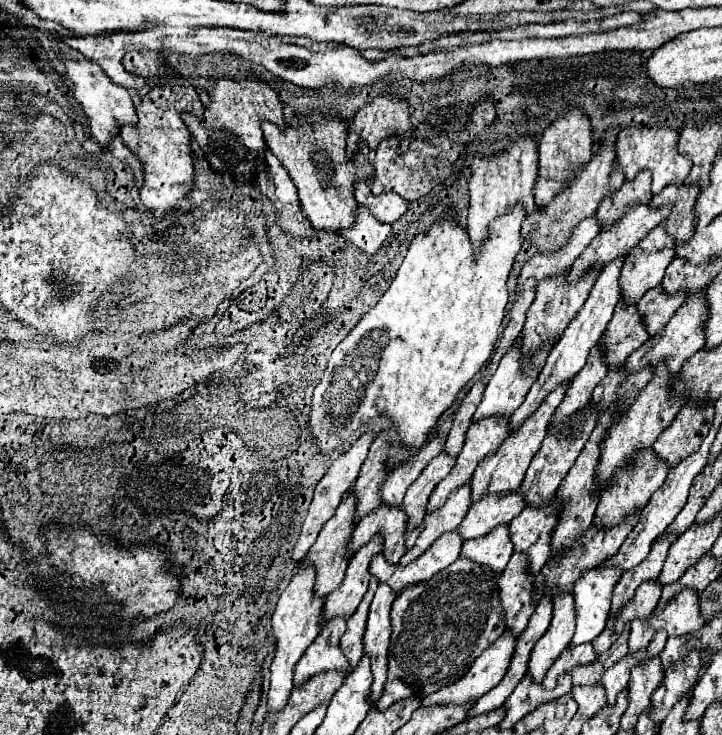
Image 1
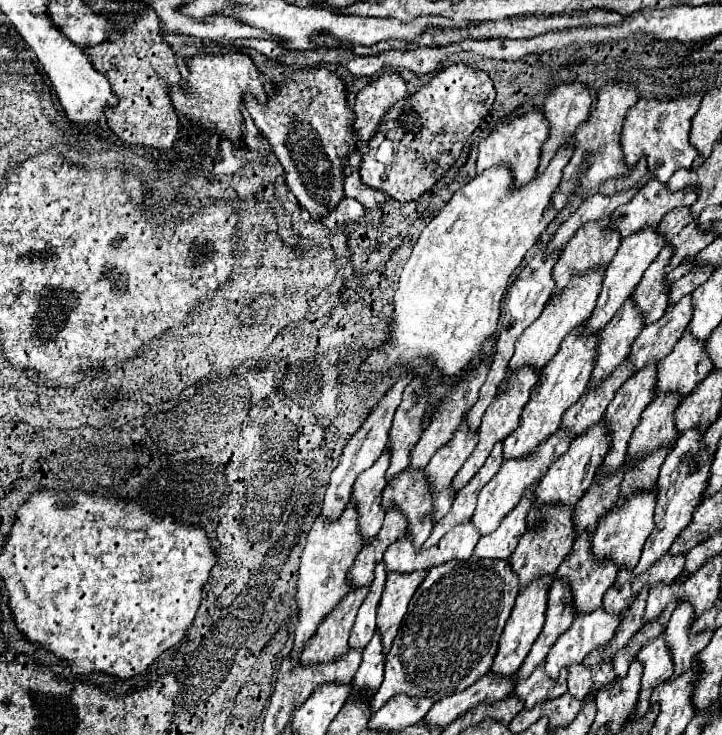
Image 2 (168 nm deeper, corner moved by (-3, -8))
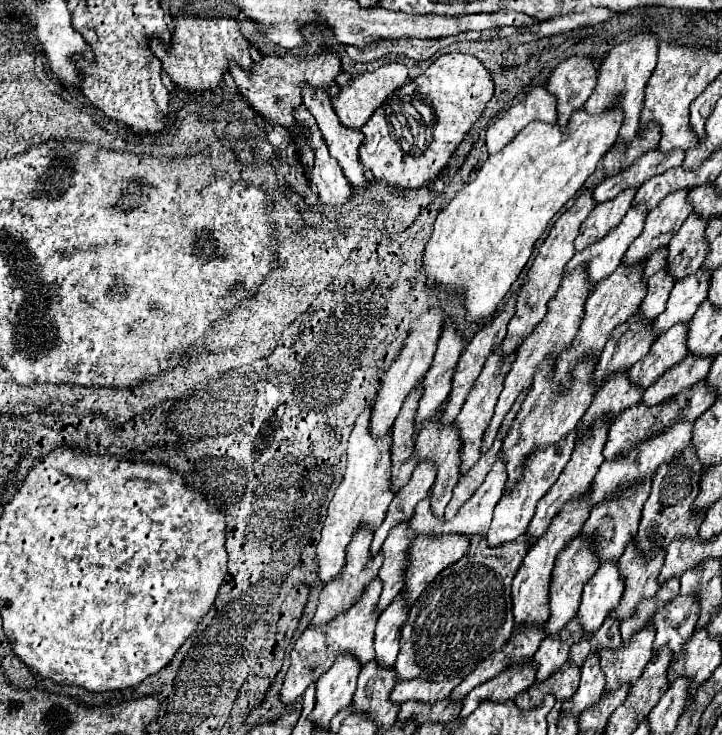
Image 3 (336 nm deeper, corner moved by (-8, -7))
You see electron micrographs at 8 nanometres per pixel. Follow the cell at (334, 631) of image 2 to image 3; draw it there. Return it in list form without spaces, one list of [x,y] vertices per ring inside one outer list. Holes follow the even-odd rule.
[[[356,531],[354,539],[350,541],[350,547],[346,547],[346,567],[342,569],[342,575],[338,575],[338,579],[332,579],[320,591],[318,609],[316,609],[316,615],[312,619],[312,625],[324,625],[324,623],[332,621],[338,613],[346,611],[346,607],[350,607],[362,595],[364,587],[378,575],[378,571],[382,567],[382,551],[378,555],[370,555],[372,533],[374,531]]]

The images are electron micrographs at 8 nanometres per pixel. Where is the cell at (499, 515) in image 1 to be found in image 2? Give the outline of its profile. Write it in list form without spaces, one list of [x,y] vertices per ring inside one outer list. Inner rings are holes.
[[[557,430],[555,436],[551,436],[547,442],[543,442],[533,456],[527,456],[521,460],[505,460],[501,464],[497,474],[479,492],[477,508],[475,508],[475,514],[471,520],[475,524],[475,528],[481,532],[481,536],[495,532],[495,528],[501,524],[501,520],[521,502],[521,496],[525,496],[525,490],[529,490],[533,484],[541,482],[541,476],[545,476],[545,472],[551,468],[553,460],[557,460],[559,456],[563,456],[569,450],[569,444],[571,444],[569,434],[563,430]]]

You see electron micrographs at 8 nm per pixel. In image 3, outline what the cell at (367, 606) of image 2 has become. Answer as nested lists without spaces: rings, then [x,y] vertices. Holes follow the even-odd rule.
[[[400,523],[390,531],[386,537],[382,551],[384,551],[384,565],[378,573],[382,579],[382,595],[378,609],[384,611],[392,599],[402,591],[404,583],[404,571],[406,571],[406,551],[410,551],[410,543],[416,539],[414,531],[410,531],[410,523]]]

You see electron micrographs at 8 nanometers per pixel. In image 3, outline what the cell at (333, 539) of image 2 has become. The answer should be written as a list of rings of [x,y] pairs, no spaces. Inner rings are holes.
[[[374,401],[358,415],[348,441],[348,465],[334,499],[328,505],[328,517],[322,527],[322,539],[316,549],[318,573],[324,583],[340,575],[346,561],[346,545],[352,541],[354,531],[360,525],[370,525],[376,529],[386,515],[386,509],[394,495],[390,495],[390,431],[382,437],[370,435],[370,411]]]

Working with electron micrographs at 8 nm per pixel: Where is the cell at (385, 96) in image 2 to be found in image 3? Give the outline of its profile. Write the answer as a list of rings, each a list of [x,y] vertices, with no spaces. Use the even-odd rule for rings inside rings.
[[[386,63],[382,67],[378,67],[372,73],[362,73],[358,77],[354,77],[350,81],[348,87],[342,87],[338,91],[338,97],[334,97],[334,111],[340,117],[340,123],[344,127],[352,127],[352,129],[360,129],[370,115],[380,107],[380,103],[398,87],[404,85],[404,81],[408,79],[408,69],[404,63]]]

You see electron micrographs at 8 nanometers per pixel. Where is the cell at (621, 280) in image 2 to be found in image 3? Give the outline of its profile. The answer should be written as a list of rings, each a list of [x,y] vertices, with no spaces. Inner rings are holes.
[[[688,189],[674,191],[662,199],[646,217],[646,225],[638,239],[628,247],[624,255],[626,265],[636,265],[636,261],[646,261],[656,249],[670,243],[674,233],[682,227],[686,217],[692,213],[688,201]]]

